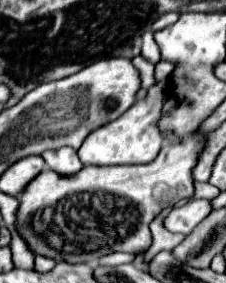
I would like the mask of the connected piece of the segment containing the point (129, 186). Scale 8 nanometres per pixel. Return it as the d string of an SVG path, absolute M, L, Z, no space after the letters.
M194 132L186 138L182 138L180 142L174 142L174 144L164 144L160 154L156 156L154 162L150 164L142 164L142 166L84 166L82 170L78 170L76 174L70 174L70 176L60 176L56 172L52 172L50 168L44 168L36 178L32 178L32 182L28 182L28 186L20 192L18 196L18 212L16 212L16 230L18 234L24 238L24 242L28 244L28 248L36 254L36 256L46 256L46 258L52 258L56 262L68 262L68 264L96 264L98 258L106 256L106 254L112 254L112 252L128 252L128 254L134 254L134 256L140 256L144 254L150 244L152 244L152 234L150 234L150 222L168 206L174 206L178 204L180 200L184 198L192 198L194 194L194 178L192 178L192 170L194 166L198 164L198 158L200 158L200 152L204 150L204 142L206 142L206 132Z

